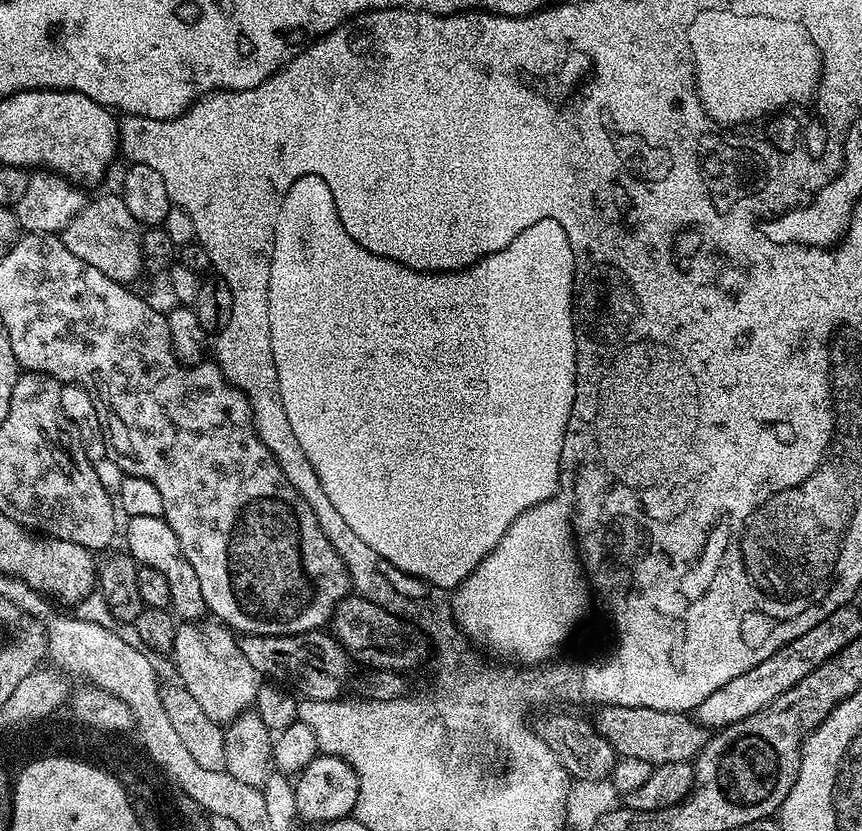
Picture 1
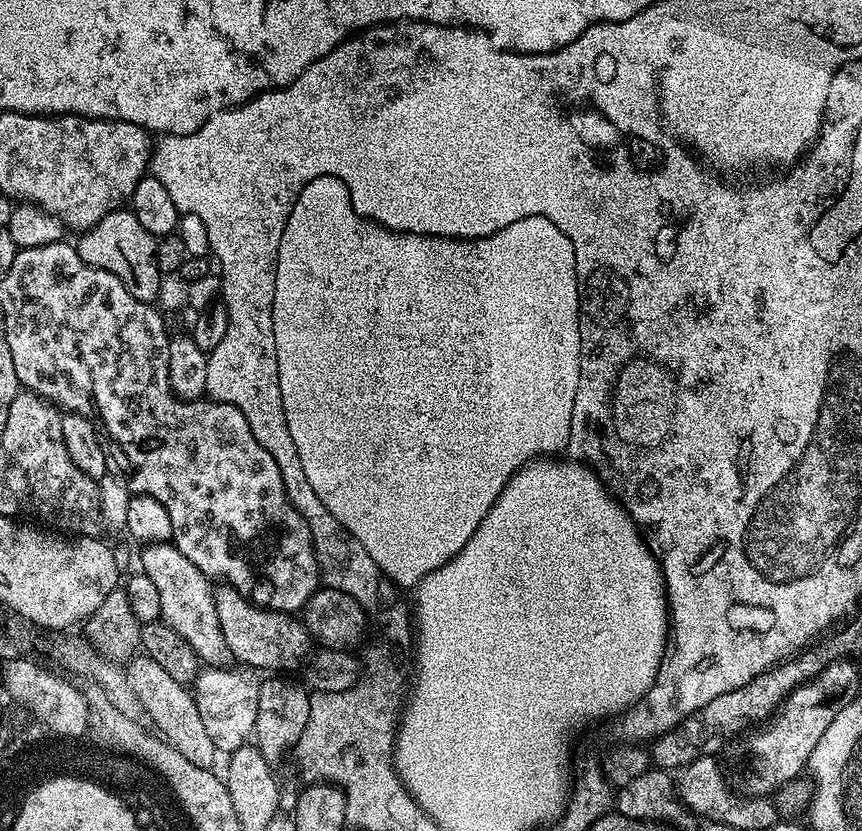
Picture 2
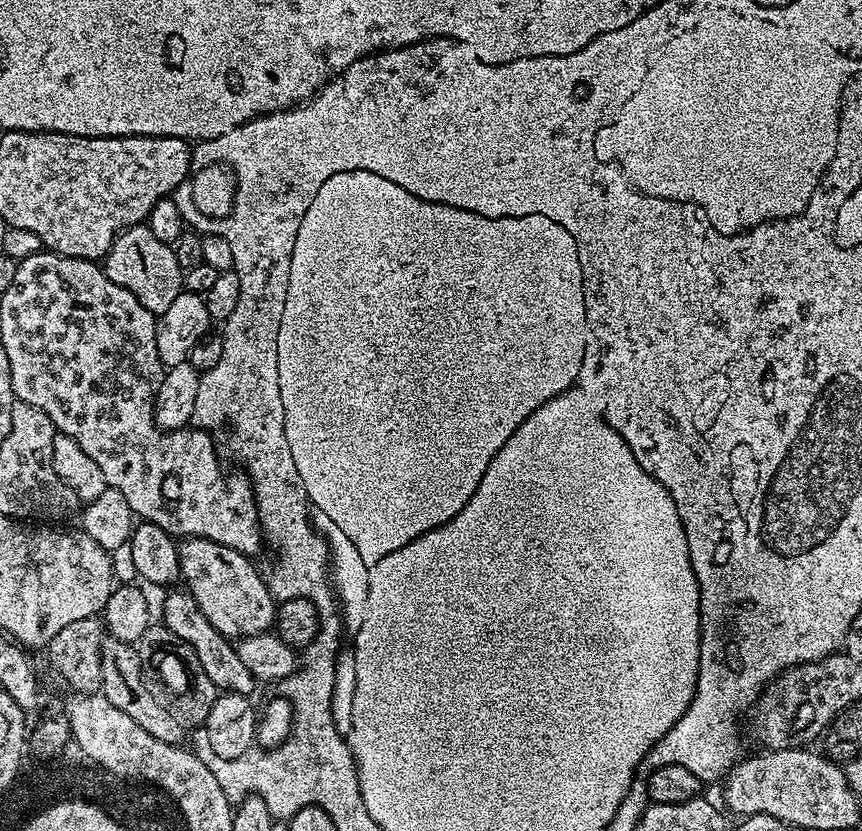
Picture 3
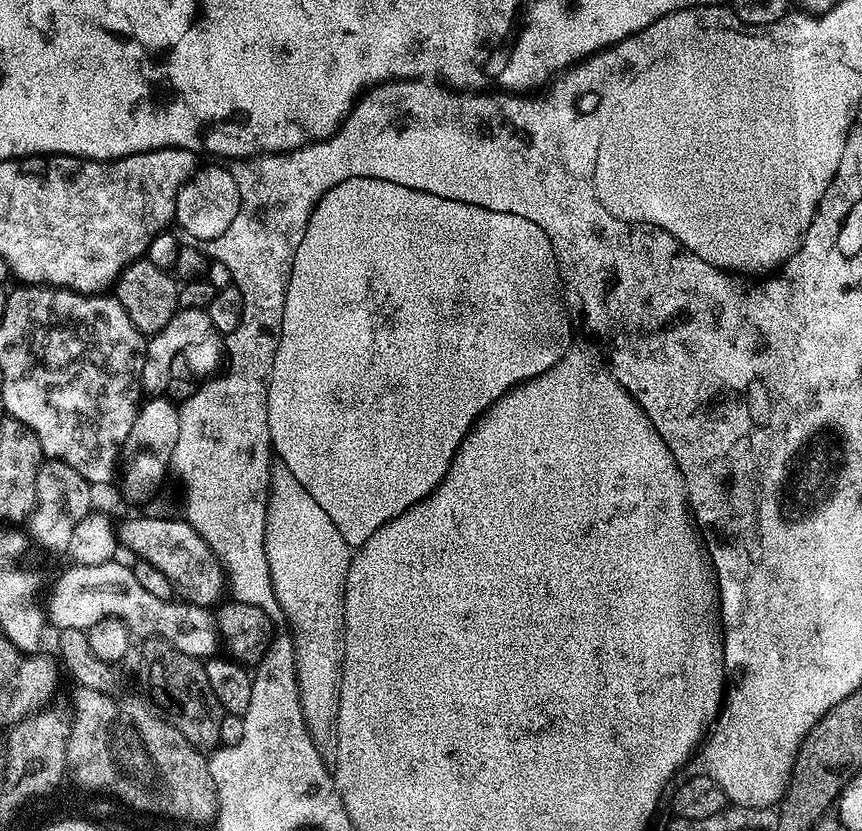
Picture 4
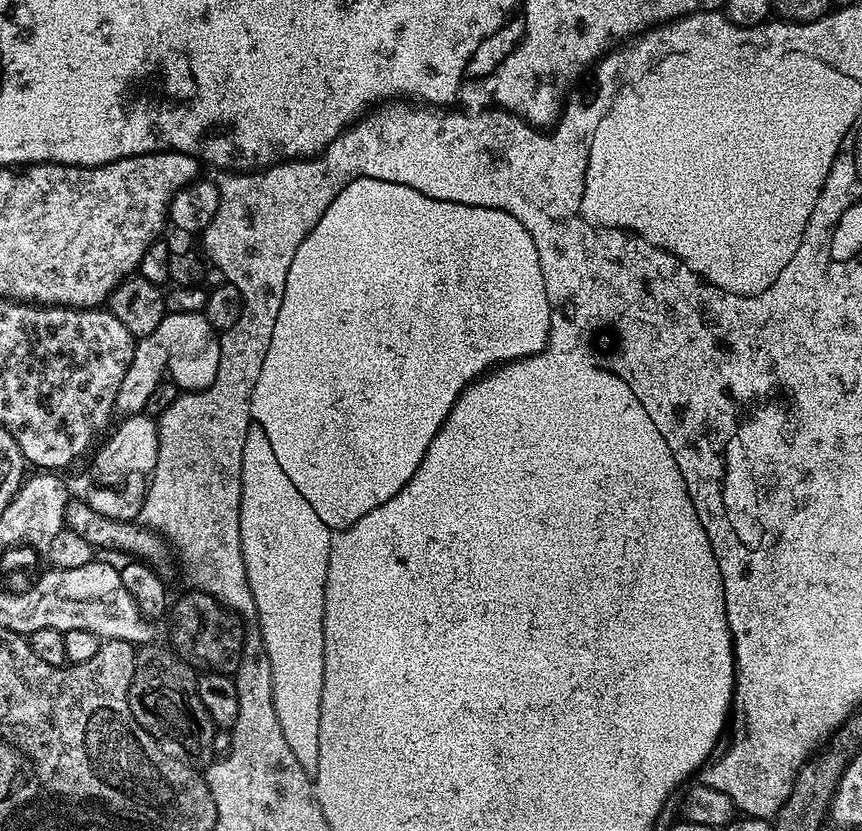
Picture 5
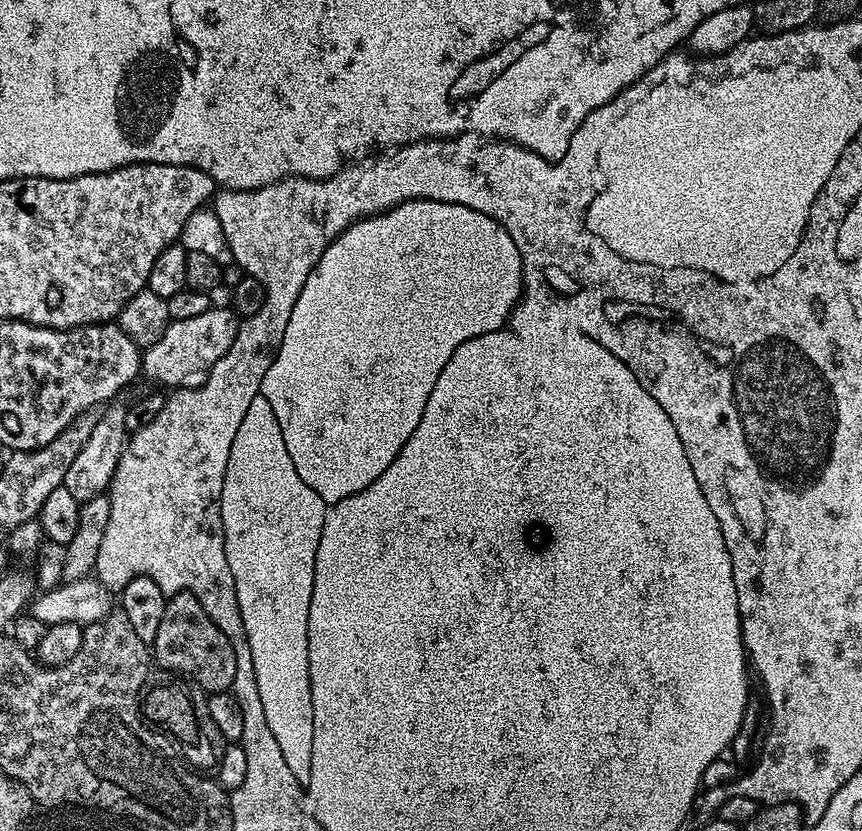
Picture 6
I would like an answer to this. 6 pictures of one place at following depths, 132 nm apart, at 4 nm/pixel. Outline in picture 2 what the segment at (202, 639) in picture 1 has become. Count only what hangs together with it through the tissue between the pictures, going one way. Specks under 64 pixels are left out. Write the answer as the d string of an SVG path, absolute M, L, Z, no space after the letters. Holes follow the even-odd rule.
M207 667L196 677L192 693L198 706L198 712L203 721L205 731L216 750L222 754L231 754L249 743L253 737L258 708L259 683L246 676L245 671L222 667ZM240 671L240 672L238 672Z

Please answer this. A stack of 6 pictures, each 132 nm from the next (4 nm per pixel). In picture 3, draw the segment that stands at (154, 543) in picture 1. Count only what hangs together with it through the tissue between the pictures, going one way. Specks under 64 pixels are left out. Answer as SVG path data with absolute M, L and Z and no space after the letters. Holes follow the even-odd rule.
M187 590L171 592L167 593L169 596L164 600L163 624L170 631L176 632L178 638L187 642L198 654L198 662L202 666L202 670L206 670L206 678L210 678L210 682L214 682L216 689L221 693L251 697L251 692L258 687L258 681L239 658L237 649L230 643L229 637L223 636L221 632L214 630L214 626L210 626L210 622L206 622L206 614L202 614L202 610L198 610L198 606L192 600L191 592Z

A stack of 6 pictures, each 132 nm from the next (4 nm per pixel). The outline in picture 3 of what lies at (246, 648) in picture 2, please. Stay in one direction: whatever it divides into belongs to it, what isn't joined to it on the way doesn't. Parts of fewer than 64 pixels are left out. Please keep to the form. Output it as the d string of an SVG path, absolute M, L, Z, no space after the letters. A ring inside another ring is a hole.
M189 536L181 539L177 547L177 558L180 566L180 580L185 584L187 591L191 592L193 602L206 614L206 622L214 626L223 636L229 638L243 638L267 633L276 623L278 604L275 604L274 593L269 585L256 573L253 561L238 550L230 546L222 546L213 540Z

